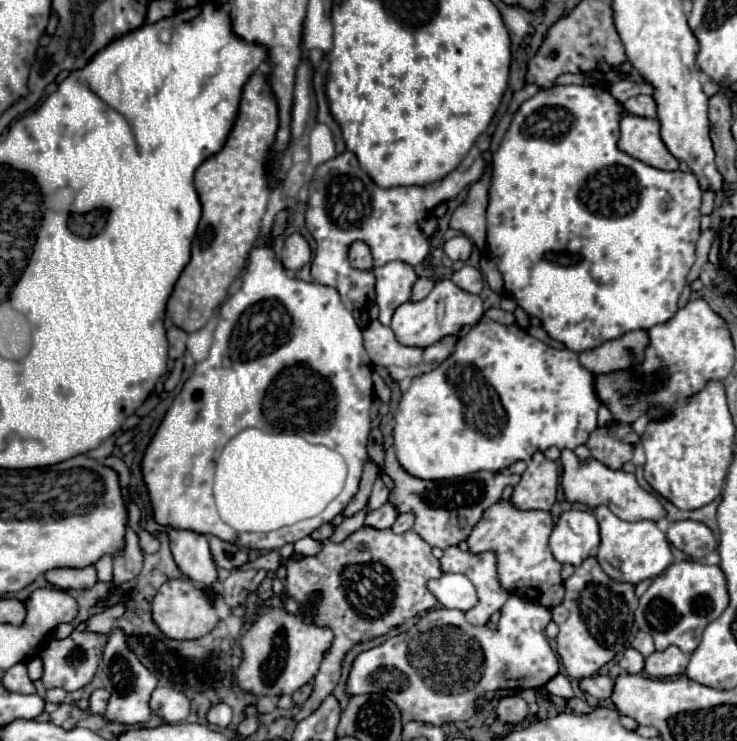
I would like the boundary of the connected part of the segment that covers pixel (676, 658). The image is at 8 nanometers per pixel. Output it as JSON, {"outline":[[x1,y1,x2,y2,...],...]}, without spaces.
{"outline":[[669,646,663,652,653,652,645,660,645,672,651,678,667,678,667,676,679,676,685,672,689,664,689,654,681,652,677,646]]}

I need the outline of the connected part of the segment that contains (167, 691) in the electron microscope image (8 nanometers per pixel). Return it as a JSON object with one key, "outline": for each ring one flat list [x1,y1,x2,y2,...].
{"outline":[[159,686,151,696,151,708,165,722,179,722,189,716,189,698,175,688]]}

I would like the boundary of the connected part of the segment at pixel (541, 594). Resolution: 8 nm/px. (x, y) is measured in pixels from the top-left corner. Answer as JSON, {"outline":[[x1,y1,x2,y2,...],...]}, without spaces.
{"outline":[[501,498,489,506,467,538,471,554,493,552,497,556,497,576,501,586,523,600,555,608,563,602,565,588,561,578,563,564,557,562,549,550,549,534,553,530,553,514,545,510,519,510,511,498]]}

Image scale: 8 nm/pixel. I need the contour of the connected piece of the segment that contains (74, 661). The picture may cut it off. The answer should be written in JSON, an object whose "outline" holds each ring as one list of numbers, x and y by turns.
{"outline":[[81,624,79,628,75,628,75,632,65,638,65,640,49,640,47,646,41,652,43,664,45,664,45,672,43,672,43,684,45,688,63,688,67,692,79,690,83,686,87,686,95,672,97,672,97,664,99,664,99,656,101,656,101,644,99,644,99,636,97,634,87,634,85,632,85,624]]}

